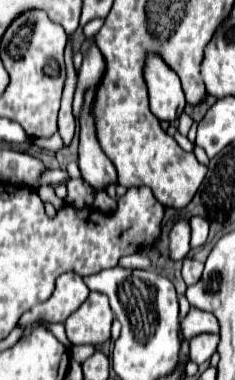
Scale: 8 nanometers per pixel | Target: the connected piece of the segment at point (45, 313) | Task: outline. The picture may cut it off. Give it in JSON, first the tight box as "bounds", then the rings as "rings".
{"bounds":[18,273,90,327],"rings":[[[64,273],[56,279],[56,289],[52,297],[44,303],[38,303],[30,311],[26,311],[18,325],[26,327],[36,321],[50,321],[50,323],[64,323],[70,313],[74,313],[88,297],[90,289],[84,285],[82,277],[76,273]]]}

